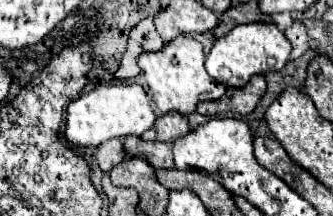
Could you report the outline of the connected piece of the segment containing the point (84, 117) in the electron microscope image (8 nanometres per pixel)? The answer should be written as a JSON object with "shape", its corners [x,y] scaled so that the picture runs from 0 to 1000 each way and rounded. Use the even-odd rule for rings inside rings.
{"shape":[[[411,384],[399,394],[309,394],[291,403],[237,458],[207,477],[201,505],[201,597],[195,634],[219,671],[249,681],[297,681],[327,644],[369,644],[381,625],[423,625],[447,588],[459,588],[471,532],[453,495],[453,468],[435,412]]]}

